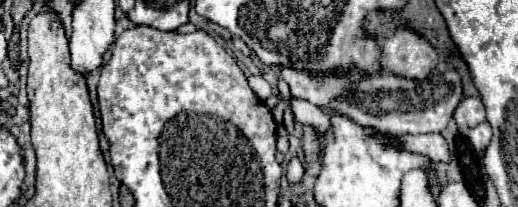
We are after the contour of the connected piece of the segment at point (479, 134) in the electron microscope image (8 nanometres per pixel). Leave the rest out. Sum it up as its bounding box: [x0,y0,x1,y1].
[467,122,491,155]

